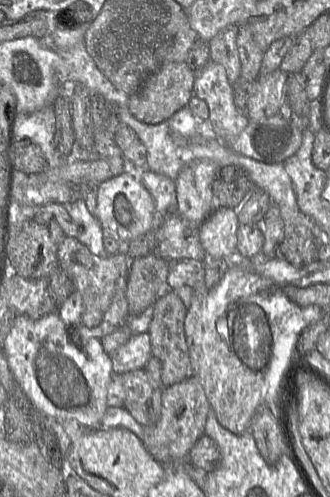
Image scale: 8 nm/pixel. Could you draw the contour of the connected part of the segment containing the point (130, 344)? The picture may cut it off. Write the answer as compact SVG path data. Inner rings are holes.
M134 333L128 342L109 355L114 374L143 370L152 357L148 333Z

